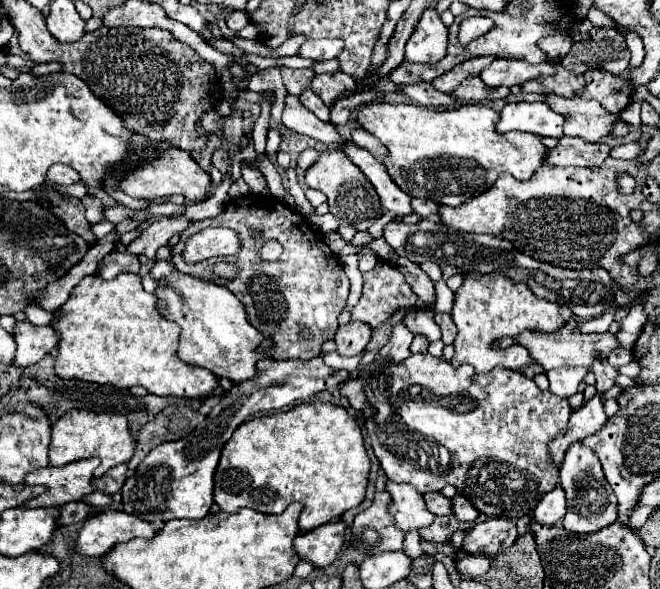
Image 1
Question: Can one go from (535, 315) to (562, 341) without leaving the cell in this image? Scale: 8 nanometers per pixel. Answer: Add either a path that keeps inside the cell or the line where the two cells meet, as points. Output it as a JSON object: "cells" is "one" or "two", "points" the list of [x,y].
{"cells":"two","points":[[513,340],[526,331],[557,333],[562,331],[564,325],[567,325],[570,319],[576,319]]}

